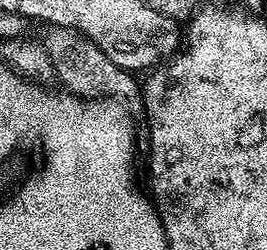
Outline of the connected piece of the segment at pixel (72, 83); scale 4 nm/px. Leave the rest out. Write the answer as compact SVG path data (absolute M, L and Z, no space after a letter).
M49 27L43 46L49 52L52 74L70 94L86 101L116 101L128 109L129 114L141 117L145 114L143 87L138 76L132 71L124 71L107 53L103 53L86 35L66 27Z

